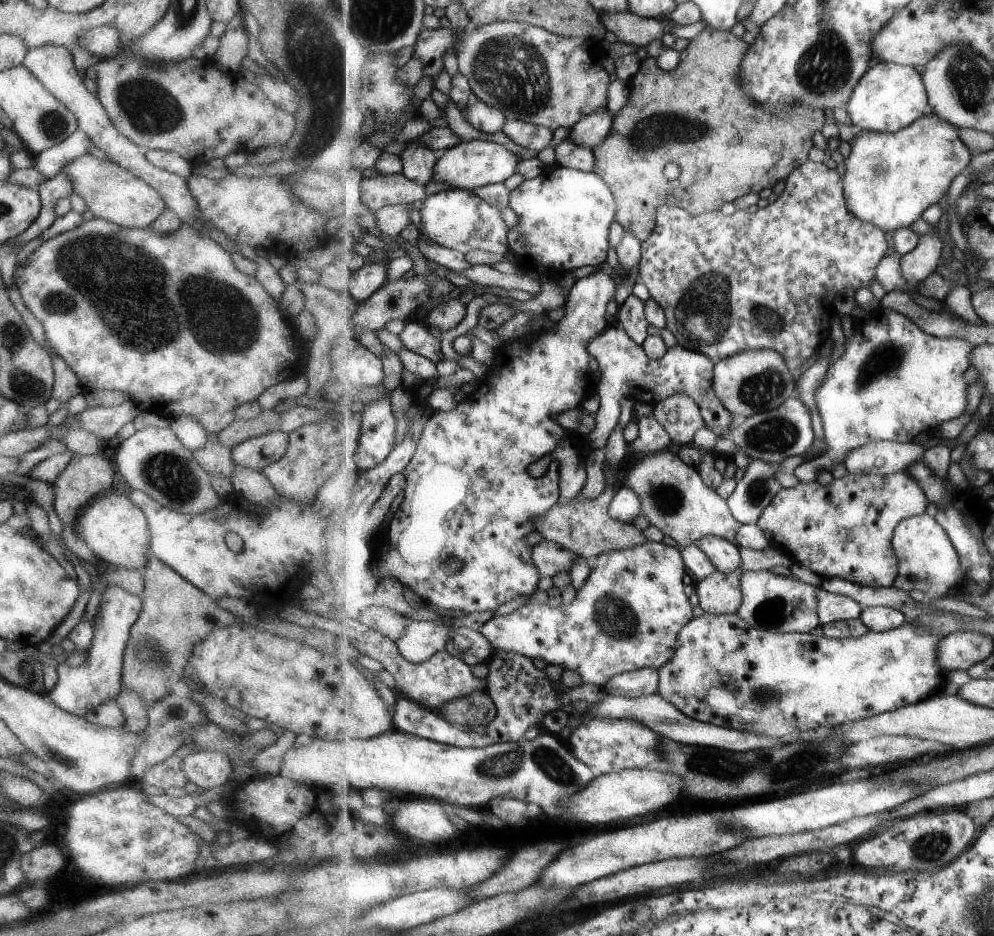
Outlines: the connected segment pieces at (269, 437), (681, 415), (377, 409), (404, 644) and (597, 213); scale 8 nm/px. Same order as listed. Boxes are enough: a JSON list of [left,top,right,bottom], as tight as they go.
[[231,431,289,471],[654,392,707,446],[354,398,398,472],[397,620,451,663],[509,165,619,277]]

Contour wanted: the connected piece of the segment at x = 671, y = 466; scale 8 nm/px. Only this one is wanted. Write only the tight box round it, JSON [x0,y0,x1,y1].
[624,452,742,549]

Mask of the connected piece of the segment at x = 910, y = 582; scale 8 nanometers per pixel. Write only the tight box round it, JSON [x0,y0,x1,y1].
[894,513,966,596]

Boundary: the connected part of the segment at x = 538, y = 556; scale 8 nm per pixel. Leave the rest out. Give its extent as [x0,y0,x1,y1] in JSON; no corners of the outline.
[534,539,579,578]

